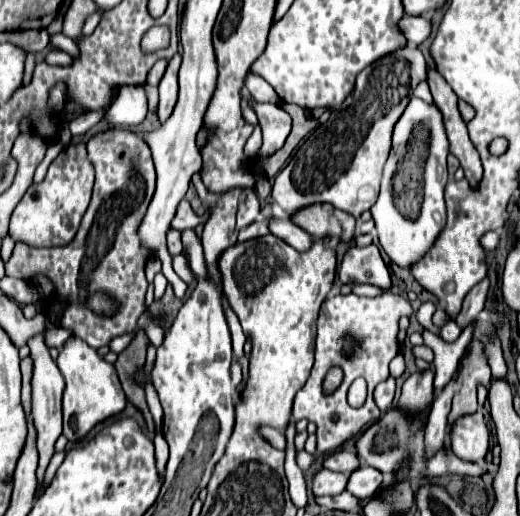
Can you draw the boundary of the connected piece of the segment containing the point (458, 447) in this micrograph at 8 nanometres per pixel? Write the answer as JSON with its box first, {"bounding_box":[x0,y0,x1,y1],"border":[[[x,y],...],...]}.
{"bounding_box":[449,412,489,462],"border":[[[483,412],[459,416],[449,430],[449,448],[467,462],[481,462],[489,452],[489,430]]]}

